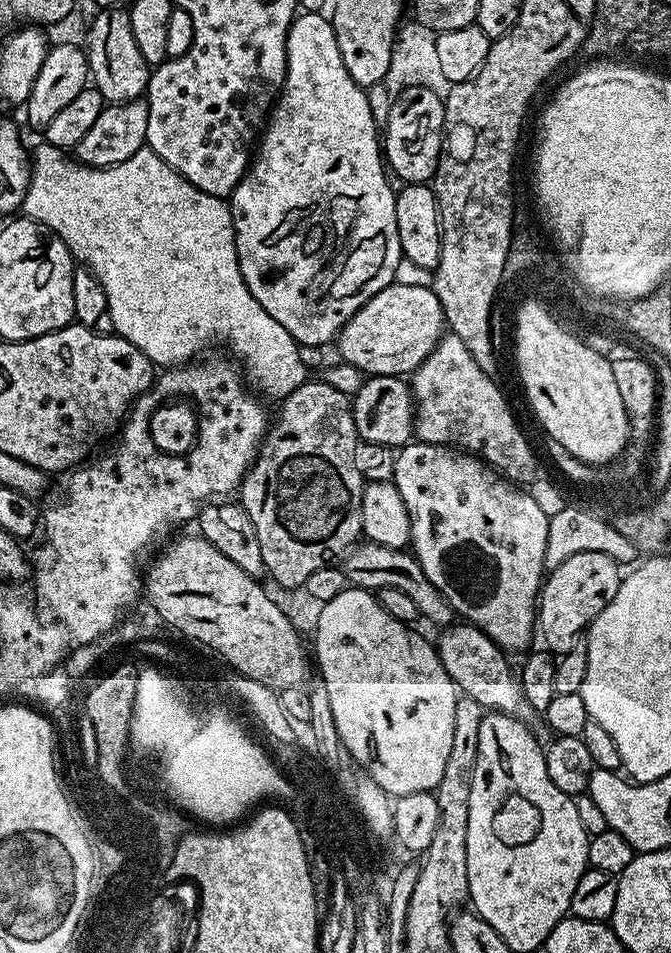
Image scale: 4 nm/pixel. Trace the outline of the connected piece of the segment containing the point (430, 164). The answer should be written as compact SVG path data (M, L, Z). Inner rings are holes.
M422 85L397 93L390 106L389 120L382 125L382 155L391 175L404 184L428 184L435 177L443 148L443 99Z

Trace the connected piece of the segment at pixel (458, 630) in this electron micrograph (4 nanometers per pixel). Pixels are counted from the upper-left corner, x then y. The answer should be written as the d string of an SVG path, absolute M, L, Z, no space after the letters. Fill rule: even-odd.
M456 622L445 627L441 632L444 633L441 634L440 640L435 641L436 650L440 654L440 661L446 666L446 674L450 674L450 678L456 683L457 689L463 695L474 698L474 702L478 702L488 712L510 714L526 725L531 725L533 723L532 719L537 719L536 709L530 706L530 702L526 702L526 694L520 689L517 673L514 668L508 665L509 657L504 649L499 648L481 628L475 628L467 622Z

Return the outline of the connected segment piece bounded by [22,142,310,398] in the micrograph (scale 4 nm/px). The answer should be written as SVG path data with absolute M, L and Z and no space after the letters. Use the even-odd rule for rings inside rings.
M43 142L37 144L37 148L33 152L31 149L30 152L30 175L26 180L22 201L23 215L29 220L36 221L45 230L51 232L53 236L57 236L68 248L73 261L80 263L81 260L84 263L81 265L96 276L98 282L102 282L108 303L108 317L112 320L115 335L126 338L131 344L138 346L138 350L142 350L142 354L146 354L146 358L150 358L153 365L156 366L179 366L189 363L207 349L204 347L211 340L221 340L229 348L227 351L242 365L242 375L245 381L261 397L276 396L275 398L283 398L294 390L298 390L298 386L308 383L310 373L308 373L307 366L304 365L303 354L305 355L305 353L302 351L301 345L297 344L296 339L289 334L286 326L278 326L278 322L274 322L274 318L270 318L270 314L266 314L266 310L262 310L258 298L254 298L254 294L250 294L250 290L242 278L238 266L238 254L236 253L236 235L232 225L232 210L227 199L198 191L190 181L182 179L165 160L158 158L158 154L154 154L154 150L147 146L140 148L134 154L130 154L130 158L126 158L126 162L118 162L109 168L91 168L89 164L81 164L75 159L69 158L67 160L64 157L67 156L65 149L55 148L54 145Z

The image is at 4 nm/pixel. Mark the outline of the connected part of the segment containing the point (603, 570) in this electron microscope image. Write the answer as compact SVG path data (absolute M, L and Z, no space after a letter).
M597 552L574 554L574 558L566 558L562 566L551 569L538 597L538 632L544 635L543 647L553 654L575 648L592 619L614 598L621 579L622 572L616 561Z

